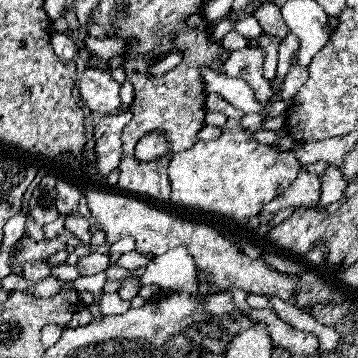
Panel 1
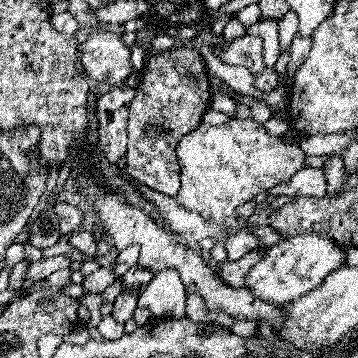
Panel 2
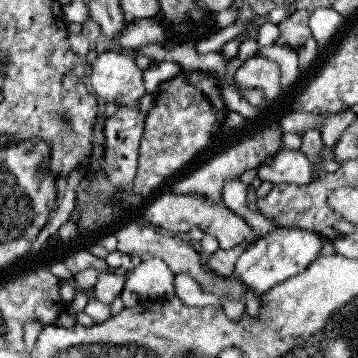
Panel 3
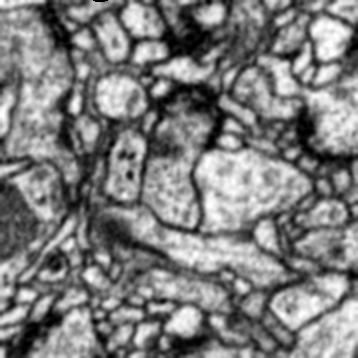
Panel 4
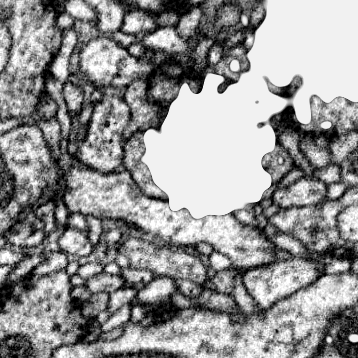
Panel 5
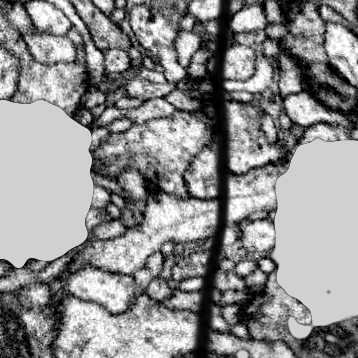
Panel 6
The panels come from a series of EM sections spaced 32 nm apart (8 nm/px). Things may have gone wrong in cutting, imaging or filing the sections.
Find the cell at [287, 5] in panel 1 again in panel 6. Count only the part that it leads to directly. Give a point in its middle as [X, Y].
[46, 17]

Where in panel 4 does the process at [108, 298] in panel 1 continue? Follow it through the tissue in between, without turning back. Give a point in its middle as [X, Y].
[137, 356]

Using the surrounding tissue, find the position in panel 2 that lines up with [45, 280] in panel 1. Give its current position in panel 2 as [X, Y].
[43, 295]

